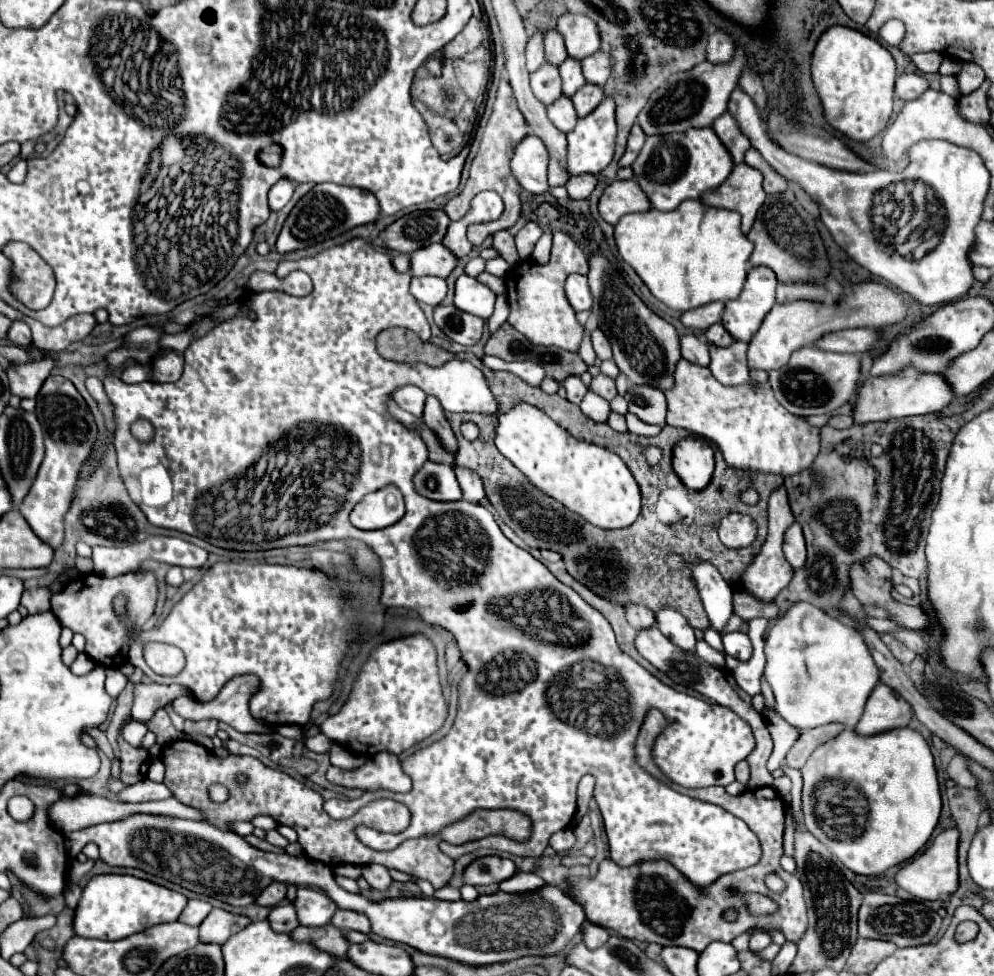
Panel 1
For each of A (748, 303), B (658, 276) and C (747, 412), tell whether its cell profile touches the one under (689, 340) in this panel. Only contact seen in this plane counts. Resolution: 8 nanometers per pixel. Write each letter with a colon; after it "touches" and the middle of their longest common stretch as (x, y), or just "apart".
A: apart
B: apart
C: touches (693, 362)

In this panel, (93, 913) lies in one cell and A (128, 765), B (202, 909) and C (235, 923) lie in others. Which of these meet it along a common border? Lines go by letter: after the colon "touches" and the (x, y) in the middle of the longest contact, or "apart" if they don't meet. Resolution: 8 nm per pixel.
A: apart
B: touches (182, 909)
C: apart

